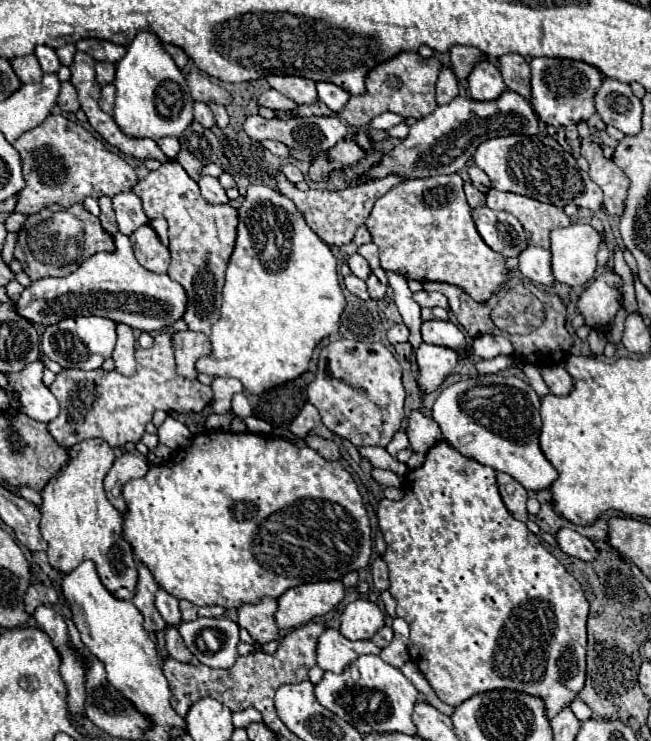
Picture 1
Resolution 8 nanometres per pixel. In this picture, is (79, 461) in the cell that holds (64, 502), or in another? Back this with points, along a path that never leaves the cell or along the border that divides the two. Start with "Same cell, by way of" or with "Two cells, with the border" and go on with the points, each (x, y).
Same cell, by way of (70, 482)

